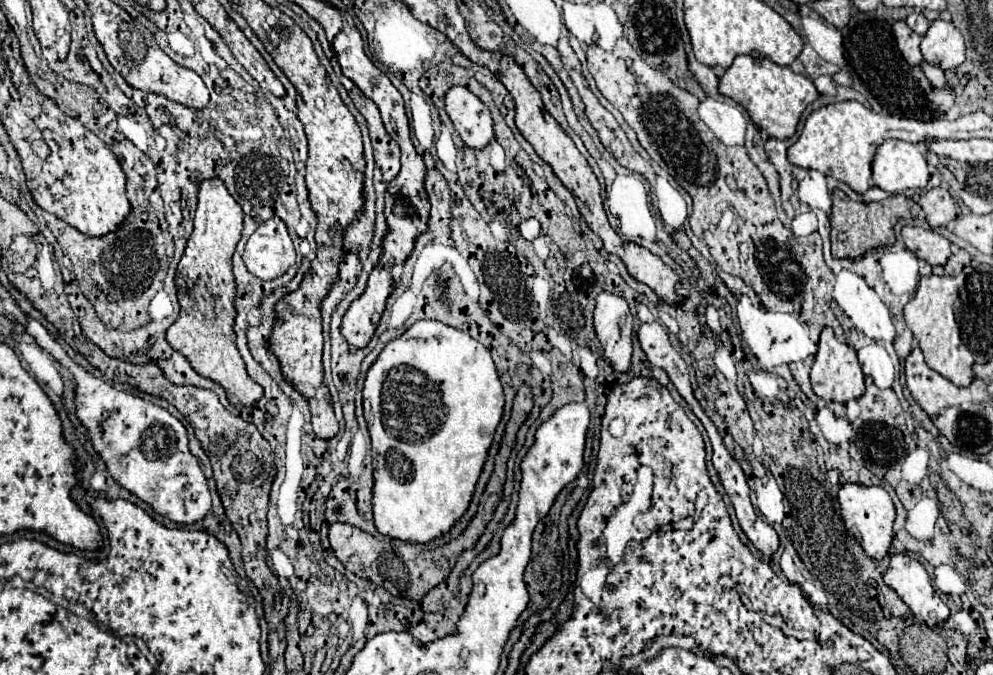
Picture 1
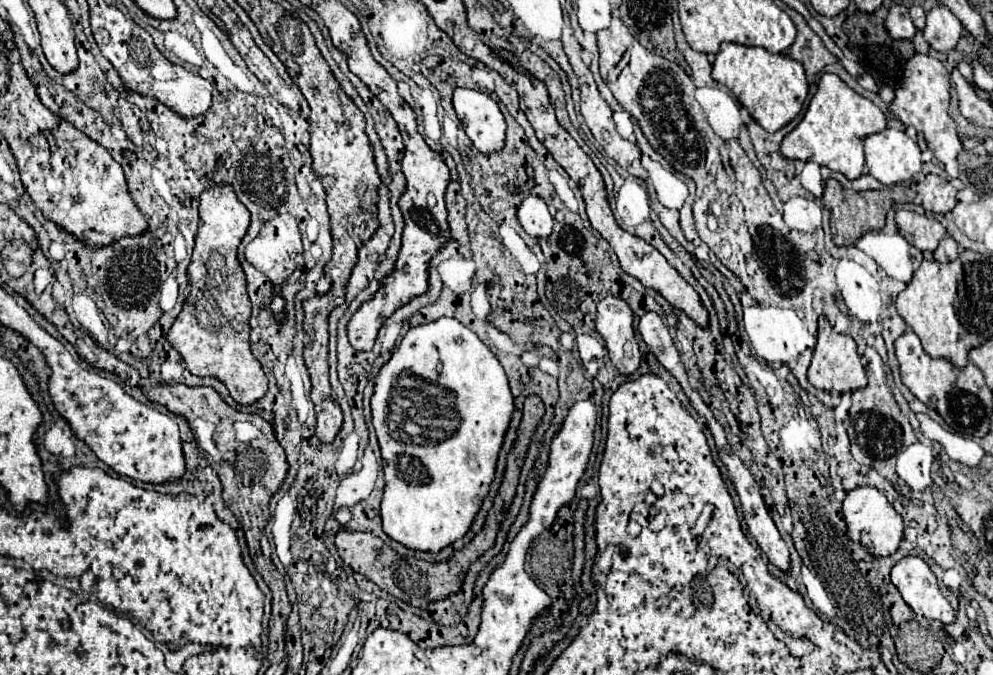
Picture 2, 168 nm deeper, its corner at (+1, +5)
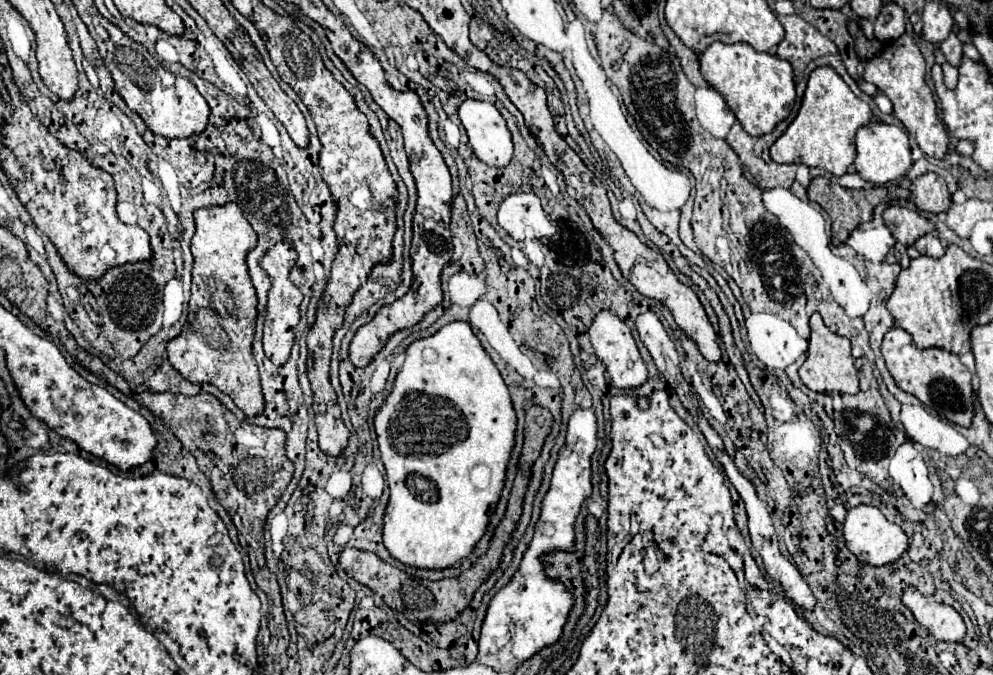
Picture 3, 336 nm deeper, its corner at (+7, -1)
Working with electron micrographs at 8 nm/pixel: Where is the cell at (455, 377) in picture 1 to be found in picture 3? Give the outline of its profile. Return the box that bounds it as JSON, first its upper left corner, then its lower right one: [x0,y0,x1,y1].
[374,320,516,570]

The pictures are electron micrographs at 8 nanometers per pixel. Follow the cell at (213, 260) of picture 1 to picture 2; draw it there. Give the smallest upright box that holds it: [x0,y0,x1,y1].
[168,184,268,404]

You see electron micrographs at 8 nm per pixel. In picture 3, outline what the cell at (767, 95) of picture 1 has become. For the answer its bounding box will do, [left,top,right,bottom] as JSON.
[700,42,796,136]

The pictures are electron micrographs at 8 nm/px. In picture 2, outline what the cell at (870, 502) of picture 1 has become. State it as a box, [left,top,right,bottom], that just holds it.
[842,486,902,556]

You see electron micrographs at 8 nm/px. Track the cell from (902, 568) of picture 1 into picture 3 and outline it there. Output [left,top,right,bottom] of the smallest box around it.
[902,588,966,642]

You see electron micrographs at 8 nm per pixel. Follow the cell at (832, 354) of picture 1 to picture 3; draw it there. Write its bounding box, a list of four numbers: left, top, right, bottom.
[800,312,858,394]

